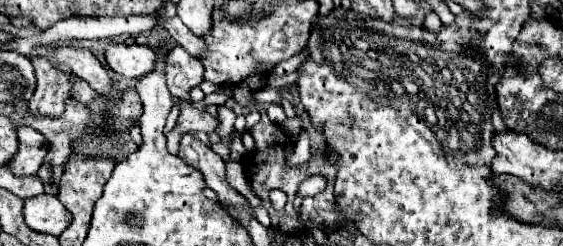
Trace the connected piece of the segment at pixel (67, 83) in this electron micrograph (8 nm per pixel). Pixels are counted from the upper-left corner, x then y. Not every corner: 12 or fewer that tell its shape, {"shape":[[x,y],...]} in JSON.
{"shape":[[35,56],[29,112],[59,118],[79,78]]}

